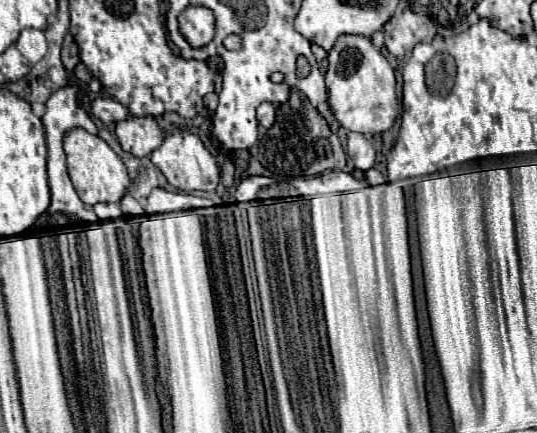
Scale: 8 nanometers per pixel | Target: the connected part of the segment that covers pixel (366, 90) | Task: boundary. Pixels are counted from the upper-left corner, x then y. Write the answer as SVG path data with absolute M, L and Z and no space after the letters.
M362 35L338 37L332 51L328 53L326 89L328 89L328 105L338 123L346 131L356 131L374 137L388 131L398 117L394 69L368 37Z

